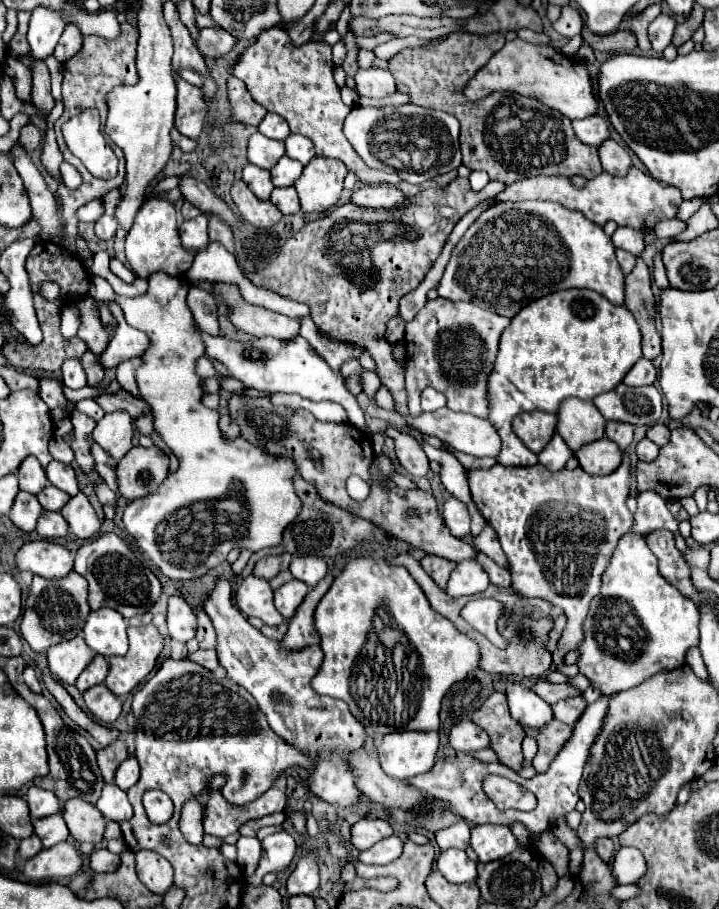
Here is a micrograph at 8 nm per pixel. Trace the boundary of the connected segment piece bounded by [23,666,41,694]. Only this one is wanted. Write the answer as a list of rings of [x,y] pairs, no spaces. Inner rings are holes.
[[[27,666],[27,668],[25,668],[23,678],[25,678],[25,684],[31,688],[31,692],[41,694],[41,684],[39,684],[39,680],[37,680],[37,676],[35,676],[35,670],[33,670],[31,666]]]

